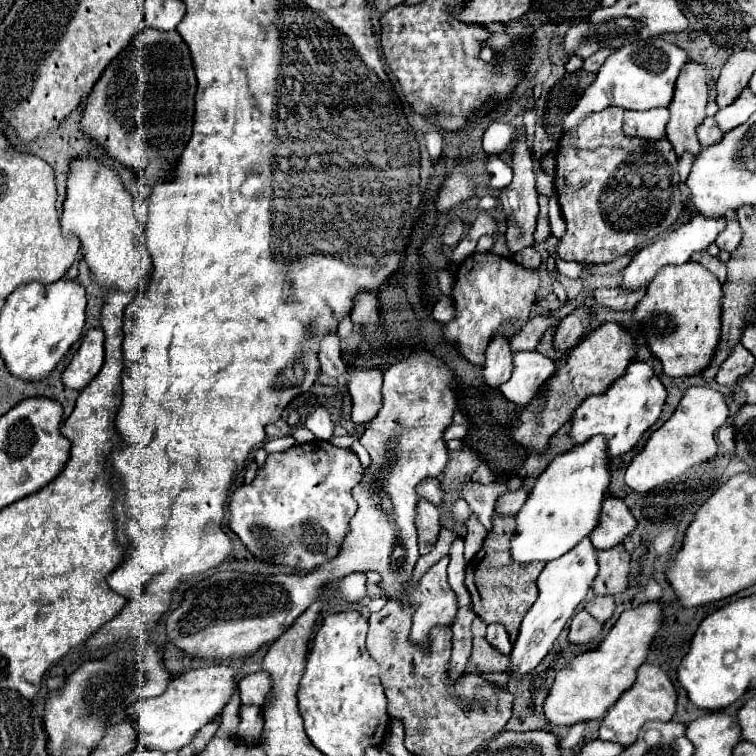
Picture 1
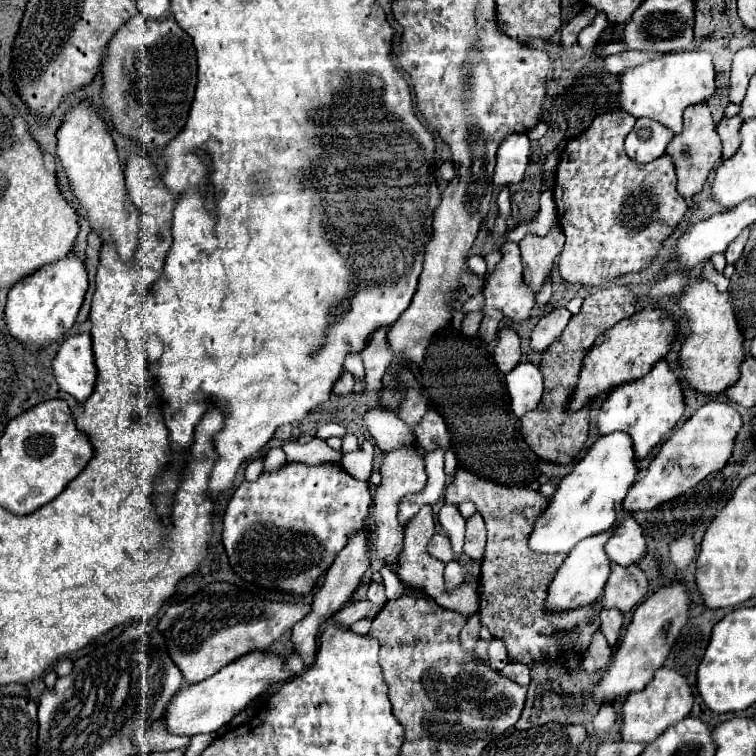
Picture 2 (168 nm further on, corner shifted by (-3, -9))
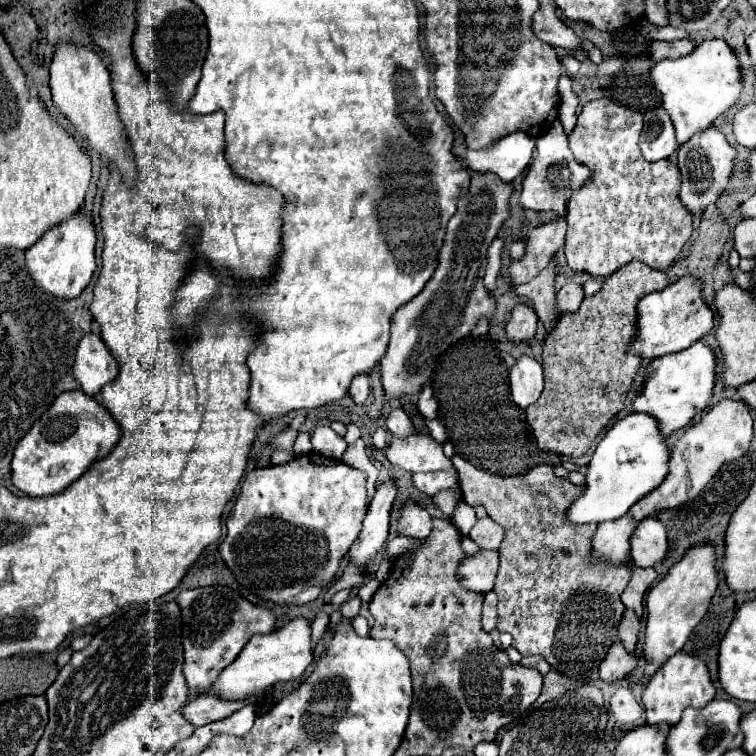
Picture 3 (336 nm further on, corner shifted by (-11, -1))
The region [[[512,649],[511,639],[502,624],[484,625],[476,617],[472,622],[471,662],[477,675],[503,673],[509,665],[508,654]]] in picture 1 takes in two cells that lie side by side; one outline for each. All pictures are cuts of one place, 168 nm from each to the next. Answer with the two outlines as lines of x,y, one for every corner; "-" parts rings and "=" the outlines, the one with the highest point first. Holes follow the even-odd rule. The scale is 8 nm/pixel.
476,617
472,622
472,654
471,662
475,666
473,672
477,675
503,673
509,665
508,655
502,654
488,642
486,627
480,618
=
494,623
486,625
485,627
488,642
490,642
494,647
497,647
497,650
502,652
502,654
510,654
512,643
511,639
509,639
509,634
505,630
505,627
502,627
502,624

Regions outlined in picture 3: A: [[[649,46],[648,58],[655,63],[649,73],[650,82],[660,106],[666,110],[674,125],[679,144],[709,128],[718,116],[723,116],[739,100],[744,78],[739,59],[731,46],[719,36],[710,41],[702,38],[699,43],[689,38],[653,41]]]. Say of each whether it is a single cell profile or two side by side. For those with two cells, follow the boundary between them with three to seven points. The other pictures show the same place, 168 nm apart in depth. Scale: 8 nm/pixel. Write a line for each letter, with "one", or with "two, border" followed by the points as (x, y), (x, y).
A: two, border (696, 43), (686, 54), (677, 58), (664, 58), (655, 64)

